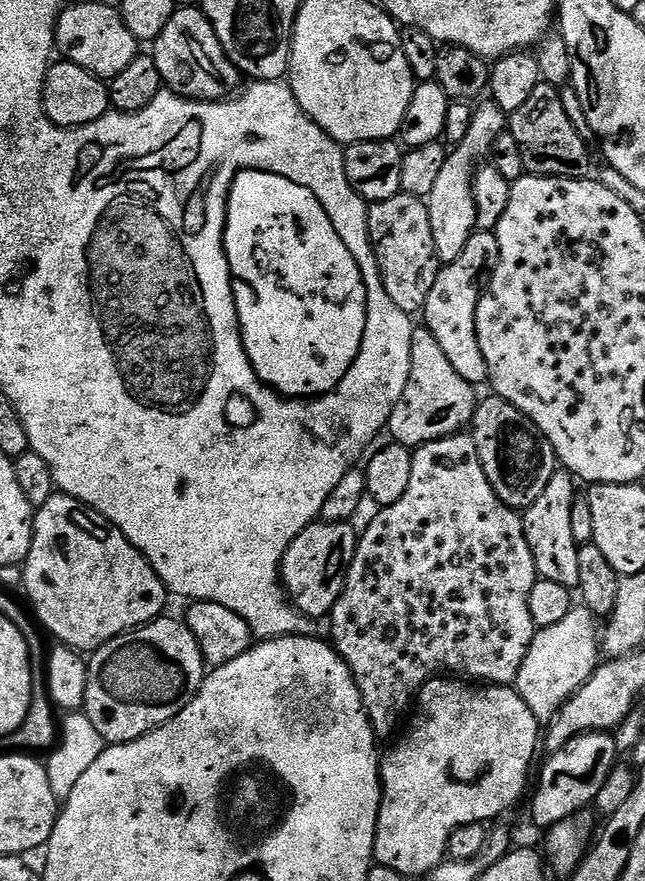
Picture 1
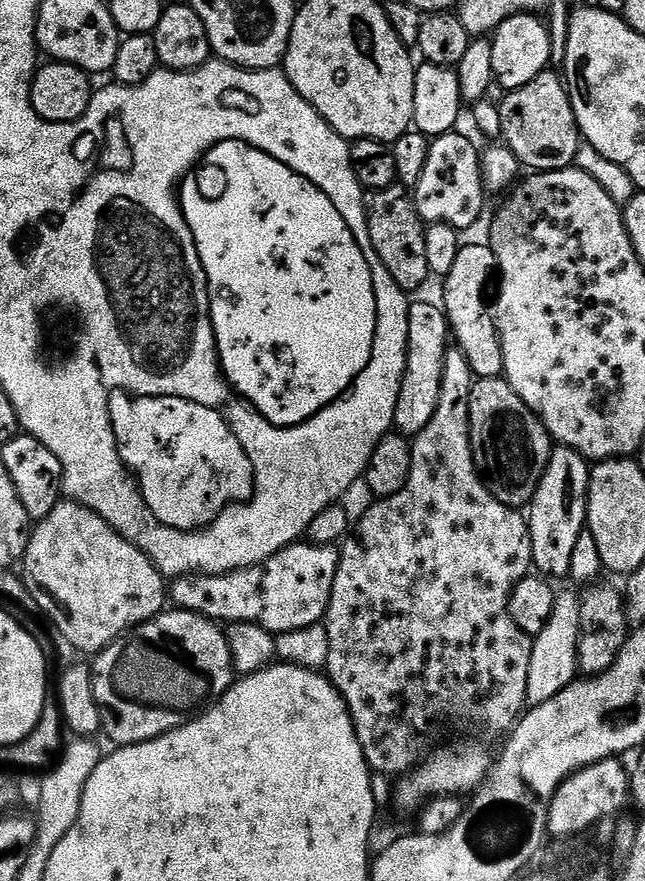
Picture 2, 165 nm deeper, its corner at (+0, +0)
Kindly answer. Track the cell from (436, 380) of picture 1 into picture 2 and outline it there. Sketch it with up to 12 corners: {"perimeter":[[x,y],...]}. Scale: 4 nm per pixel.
{"perimeter":[[439,303],[408,306],[408,361],[397,433],[426,427],[450,347]]}

